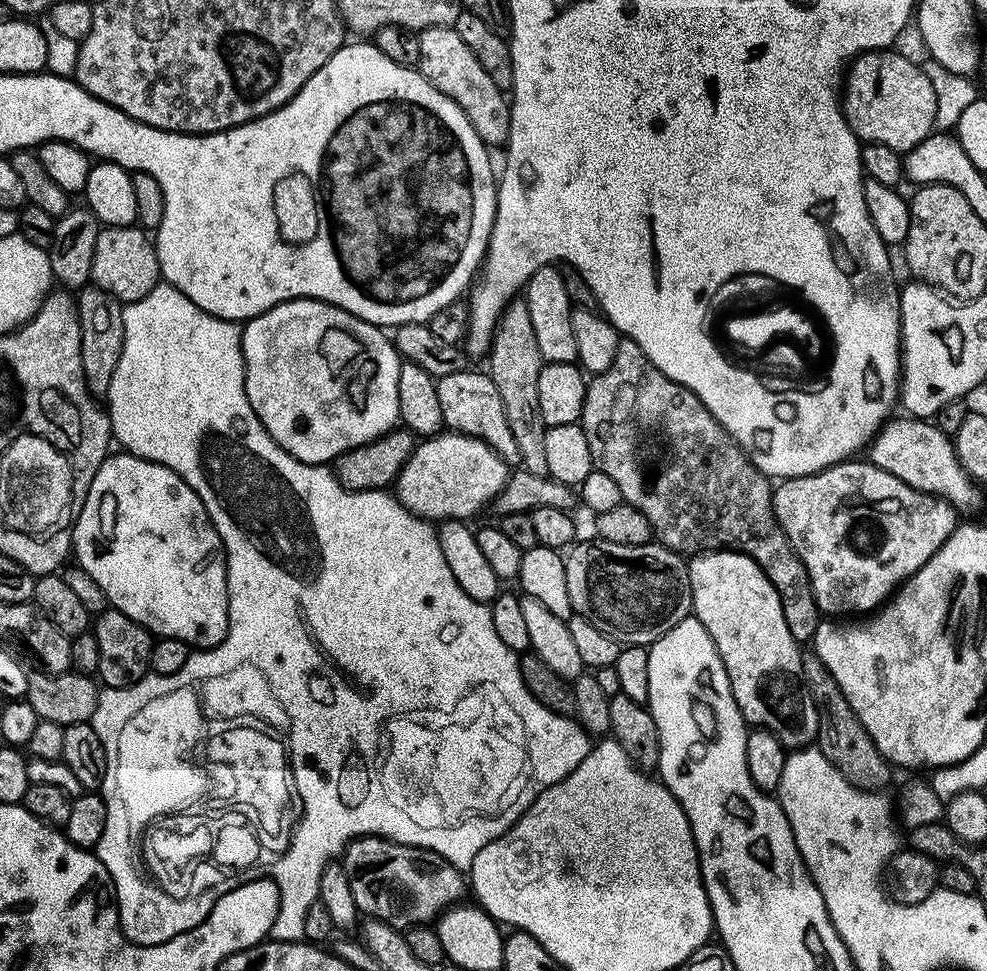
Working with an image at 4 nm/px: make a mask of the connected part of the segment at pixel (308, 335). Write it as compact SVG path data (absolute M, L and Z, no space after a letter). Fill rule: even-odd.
M287 300L284 304L274 306L262 314L258 314L253 320L243 325L240 341L242 342L242 354L244 355L244 385L246 386L246 398L250 398L250 406L254 406L254 414L262 422L262 426L294 458L298 458L307 464L323 464L334 462L342 454L354 450L363 444L369 444L379 436L385 436L387 432L397 427L400 419L398 410L398 374L400 373L401 358L396 352L396 345L391 339L384 336L383 327L366 322L346 310L336 308L321 300Z

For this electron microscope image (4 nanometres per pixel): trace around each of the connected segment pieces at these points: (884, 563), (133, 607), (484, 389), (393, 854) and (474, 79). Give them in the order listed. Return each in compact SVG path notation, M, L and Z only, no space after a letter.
M849 458L842 464L829 464L819 470L809 471L812 472L809 476L792 476L789 480L782 481L781 484L777 483L772 494L774 514L786 534L790 546L796 551L798 558L802 558L802 562L806 566L810 586L814 590L814 602L820 607L821 613L828 615L829 612L832 615L829 617L832 618L843 617L840 616L843 612L868 614L879 609L905 580L909 580L922 566L926 566L926 562L930 562L930 558L934 558L934 554L946 542L946 538L950 538L952 531L958 527L957 509L946 503L943 498L914 490L910 486L906 486L906 482L894 478L894 474L861 460L860 458Z
M123 450L117 451L117 453L117 456L116 453L110 454L104 459L102 466L98 466L98 474L94 474L94 482L90 482L86 502L78 514L72 531L72 552L74 560L76 556L75 563L82 570L86 570L86 574L90 574L90 578L94 578L94 582L98 582L98 586L102 586L111 607L124 612L126 618L130 618L148 629L153 637L181 640L196 650L212 648L215 644L220 644L228 633L228 561L224 555L224 547L218 530L214 530L214 526L206 514L206 506L202 506L202 498L198 498L198 494L194 494L194 490L190 486L186 486L184 479L178 474L174 474L174 470L132 456Z
M472 371L446 374L437 379L438 403L442 406L444 427L481 440L486 446L490 446L490 450L500 455L505 464L516 466L515 464L520 460L520 444L516 441L515 430L512 429L513 421L508 418L503 408L502 395L498 394L498 387L487 371Z
M358 836L351 840L342 853L342 869L346 892L365 912L363 915L401 930L431 925L466 892L465 873L449 860L428 848L399 844L384 836Z
M427 28L419 33L422 54L418 70L446 98L450 98L466 114L466 118L478 130L484 128L512 127L512 109L506 92L494 84L485 67L478 62L473 50L456 32L455 28Z

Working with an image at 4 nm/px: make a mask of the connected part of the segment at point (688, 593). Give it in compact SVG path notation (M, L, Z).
M599 538L593 544L576 542L567 549L564 556L566 587L570 594L573 613L586 622L594 622L602 634L610 634L622 646L643 644L651 646L666 630L678 626L692 612L692 591L688 577L688 565L679 552L672 552L659 542L642 546L614 546Z

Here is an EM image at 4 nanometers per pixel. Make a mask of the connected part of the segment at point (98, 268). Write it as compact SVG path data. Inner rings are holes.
M130 224L101 227L98 242L94 245L91 283L95 287L125 305L138 302L138 298L146 298L146 294L150 294L161 280L156 245L145 229Z

